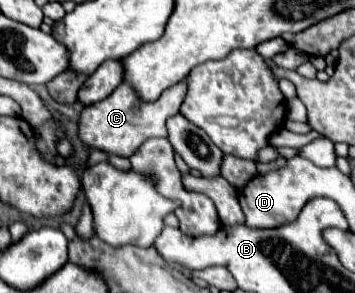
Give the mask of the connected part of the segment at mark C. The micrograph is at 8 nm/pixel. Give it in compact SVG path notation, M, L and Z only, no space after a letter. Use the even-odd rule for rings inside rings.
M120 83L118 89L104 101L88 105L78 117L78 137L90 149L100 149L108 155L130 157L150 137L166 137L166 119L176 115L186 93L186 83L176 83L170 91L164 91L154 103L140 103L128 83Z

